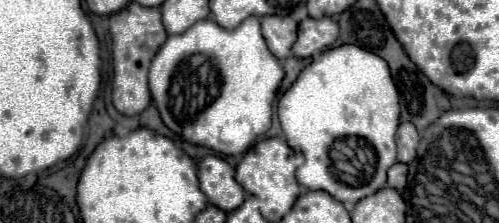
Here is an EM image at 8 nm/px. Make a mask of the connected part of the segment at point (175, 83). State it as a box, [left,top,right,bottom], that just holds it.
[149,16,283,154]

